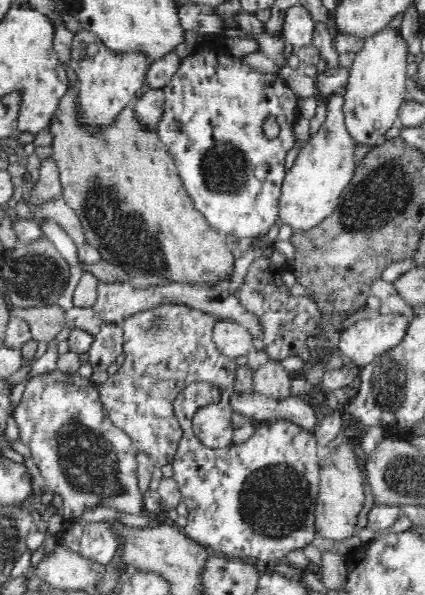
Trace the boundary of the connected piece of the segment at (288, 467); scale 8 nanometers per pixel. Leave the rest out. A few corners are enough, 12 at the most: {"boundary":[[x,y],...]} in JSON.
{"boundary":[[186,384],[172,459],[182,531],[261,567],[316,537],[321,460],[293,420],[211,448]]}

